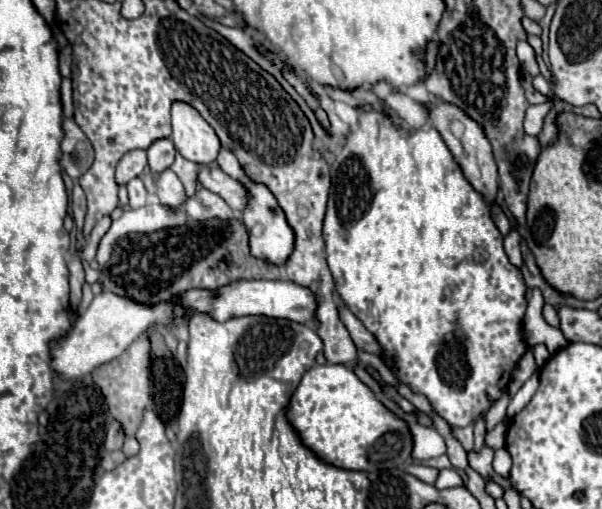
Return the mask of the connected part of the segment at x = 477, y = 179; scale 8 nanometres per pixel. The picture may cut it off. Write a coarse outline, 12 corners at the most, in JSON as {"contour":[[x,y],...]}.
{"contour":[[429,104],[463,176],[493,206],[497,166],[481,126],[453,104]]}

